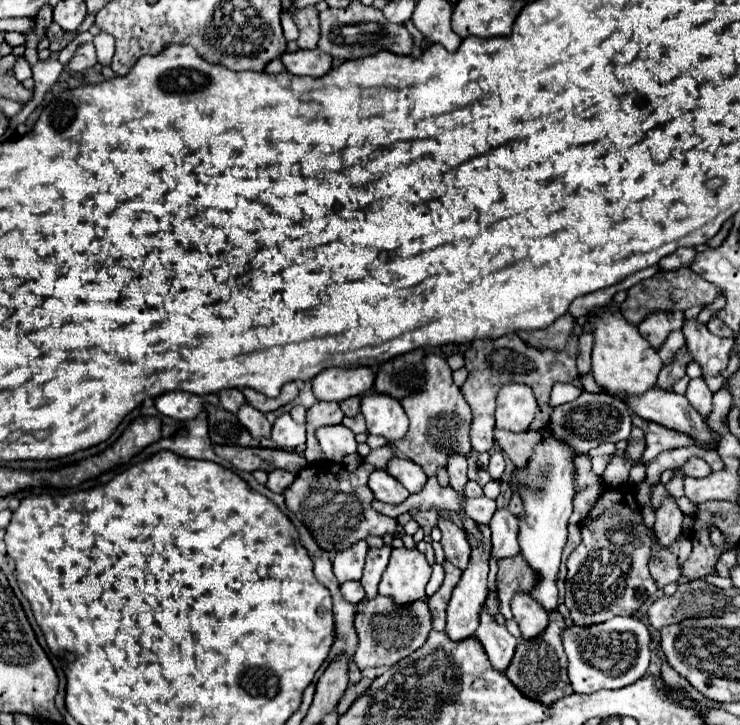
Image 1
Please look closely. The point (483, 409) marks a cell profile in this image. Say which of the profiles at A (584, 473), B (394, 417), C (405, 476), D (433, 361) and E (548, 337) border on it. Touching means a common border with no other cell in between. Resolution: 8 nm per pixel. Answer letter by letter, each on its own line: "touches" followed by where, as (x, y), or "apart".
A: apart
B: apart
C: apart
D: touches (471, 417)
E: touches (546, 348)

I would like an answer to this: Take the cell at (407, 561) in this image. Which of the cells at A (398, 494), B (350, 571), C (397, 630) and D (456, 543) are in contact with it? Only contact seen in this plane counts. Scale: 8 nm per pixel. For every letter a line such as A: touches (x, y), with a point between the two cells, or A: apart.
A: apart
B: apart
C: touches (400, 603)
D: apart

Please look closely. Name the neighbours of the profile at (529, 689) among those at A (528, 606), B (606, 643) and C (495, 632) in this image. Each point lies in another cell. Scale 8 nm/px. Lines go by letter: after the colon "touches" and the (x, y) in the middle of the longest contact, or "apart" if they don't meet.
A: touches (541, 632)
B: touches (567, 661)
C: touches (511, 658)

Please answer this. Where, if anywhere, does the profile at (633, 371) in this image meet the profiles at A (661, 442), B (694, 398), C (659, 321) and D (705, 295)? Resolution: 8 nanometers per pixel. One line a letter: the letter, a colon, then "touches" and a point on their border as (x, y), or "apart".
A: apart
B: apart
C: touches (645, 338)
D: touches (627, 319)

